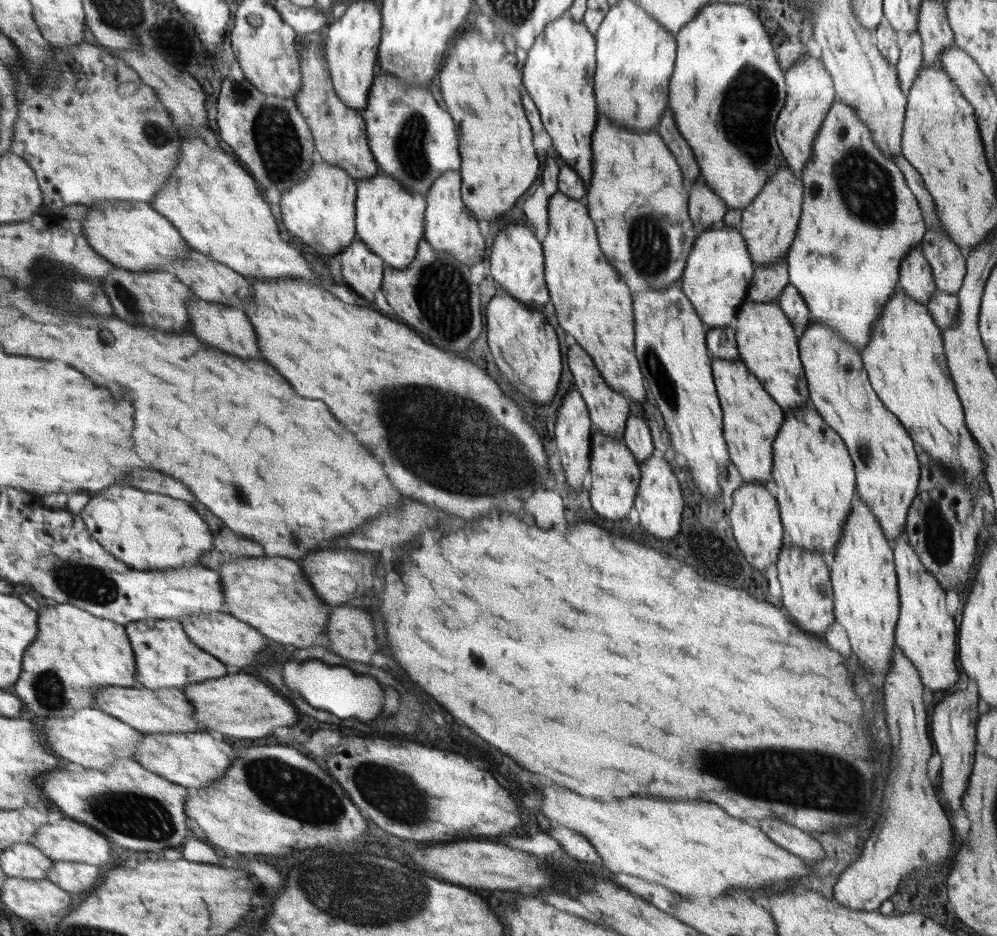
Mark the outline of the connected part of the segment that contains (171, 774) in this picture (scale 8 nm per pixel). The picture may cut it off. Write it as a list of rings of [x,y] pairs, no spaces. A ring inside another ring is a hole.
[[[206,730],[197,732],[163,732],[144,733],[143,739],[137,742],[134,760],[154,774],[162,775],[170,782],[178,783],[190,790],[204,788],[225,776],[227,768],[239,758],[240,753],[228,746],[222,737]]]

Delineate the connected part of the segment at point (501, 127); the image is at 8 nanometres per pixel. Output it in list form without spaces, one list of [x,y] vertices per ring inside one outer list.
[[[478,30],[466,32],[450,46],[440,68],[440,86],[460,136],[462,200],[477,221],[497,220],[532,186],[540,170],[520,100],[522,74],[516,68],[516,56],[508,54],[500,38],[486,40]]]

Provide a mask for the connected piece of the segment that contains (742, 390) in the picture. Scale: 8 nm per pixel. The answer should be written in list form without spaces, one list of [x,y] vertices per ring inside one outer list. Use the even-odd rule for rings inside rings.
[[[713,359],[711,367],[723,410],[723,437],[730,460],[742,474],[744,484],[766,484],[770,476],[773,476],[773,440],[784,422],[785,412],[782,412],[780,405],[740,360]]]

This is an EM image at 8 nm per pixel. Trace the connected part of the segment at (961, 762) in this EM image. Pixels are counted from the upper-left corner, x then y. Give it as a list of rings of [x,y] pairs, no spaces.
[[[972,682],[965,690],[949,692],[935,706],[932,716],[932,740],[942,760],[942,798],[948,802],[954,816],[954,812],[963,806],[963,796],[967,792],[967,783],[975,763],[979,700],[976,682]]]

